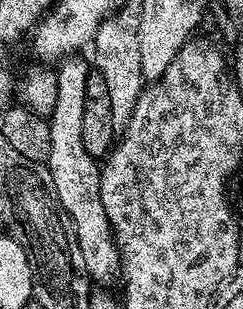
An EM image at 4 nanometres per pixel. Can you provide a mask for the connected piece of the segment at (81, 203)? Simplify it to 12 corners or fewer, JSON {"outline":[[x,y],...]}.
{"outline":[[68,55],[47,165],[88,279],[118,279],[101,169],[83,147],[91,64]]}

